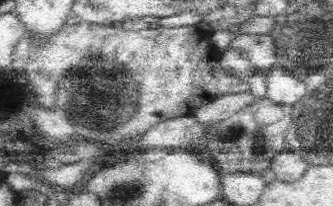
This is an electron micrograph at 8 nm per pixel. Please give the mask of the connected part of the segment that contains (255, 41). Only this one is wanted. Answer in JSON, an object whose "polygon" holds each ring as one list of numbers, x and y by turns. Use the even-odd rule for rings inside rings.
{"polygon":[[238,33,230,40,229,49,245,53,259,72,277,65,276,44,271,33,260,35]]}

